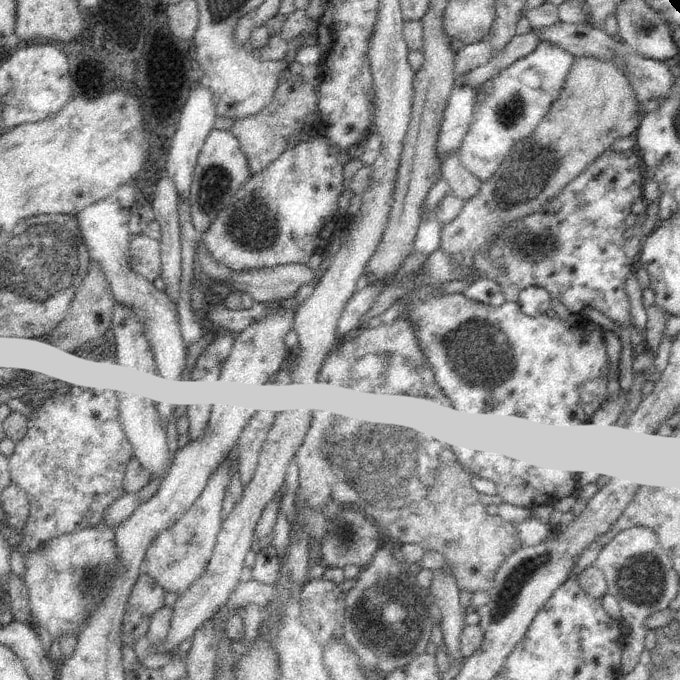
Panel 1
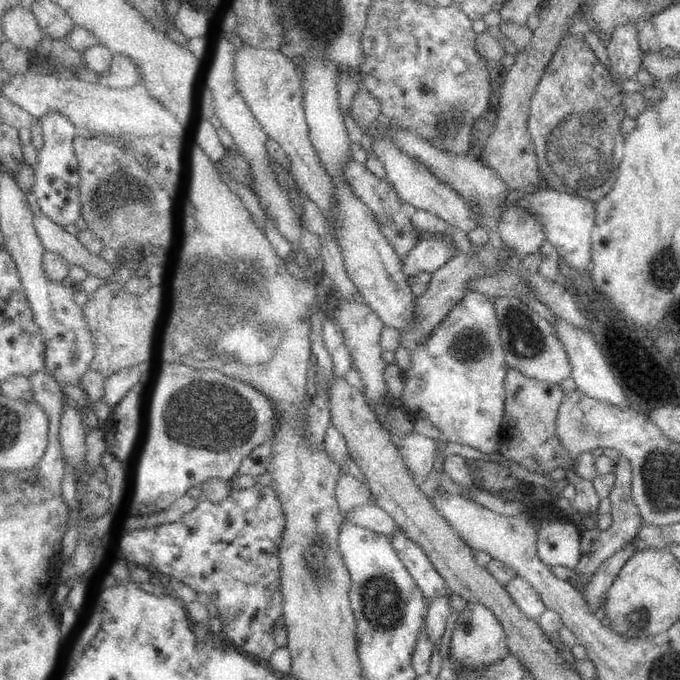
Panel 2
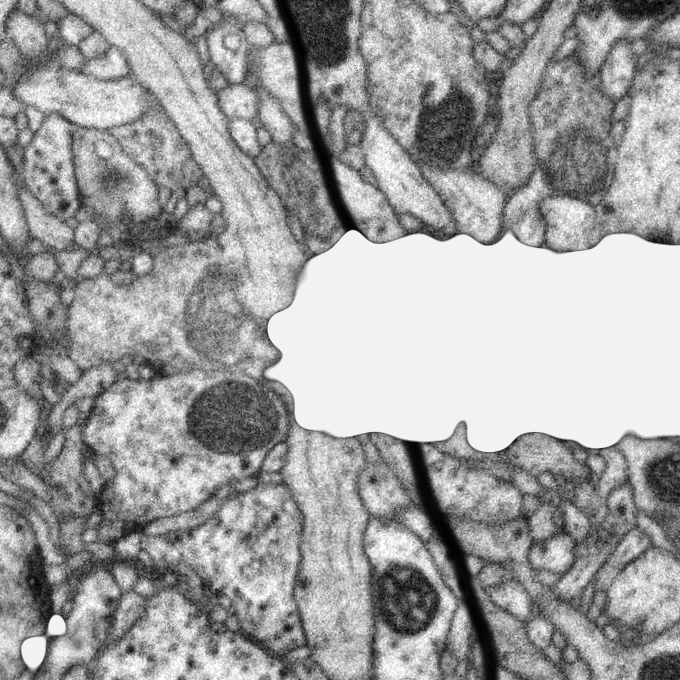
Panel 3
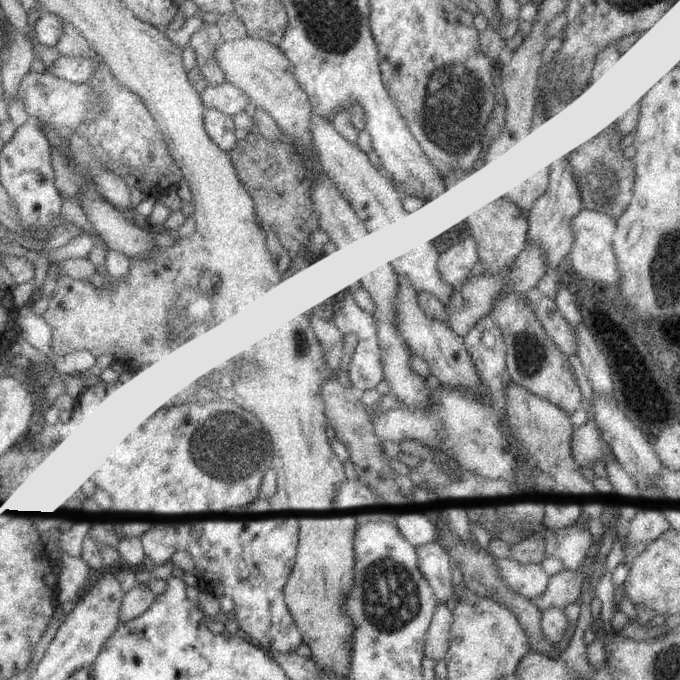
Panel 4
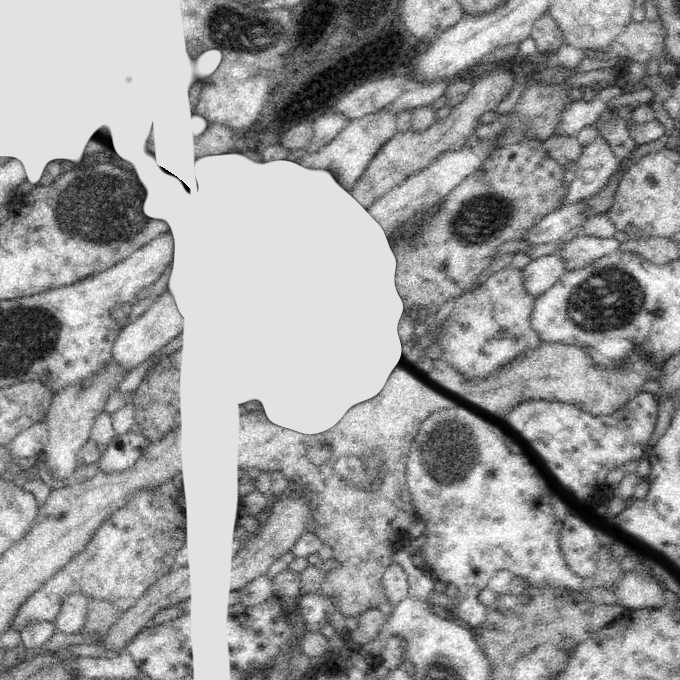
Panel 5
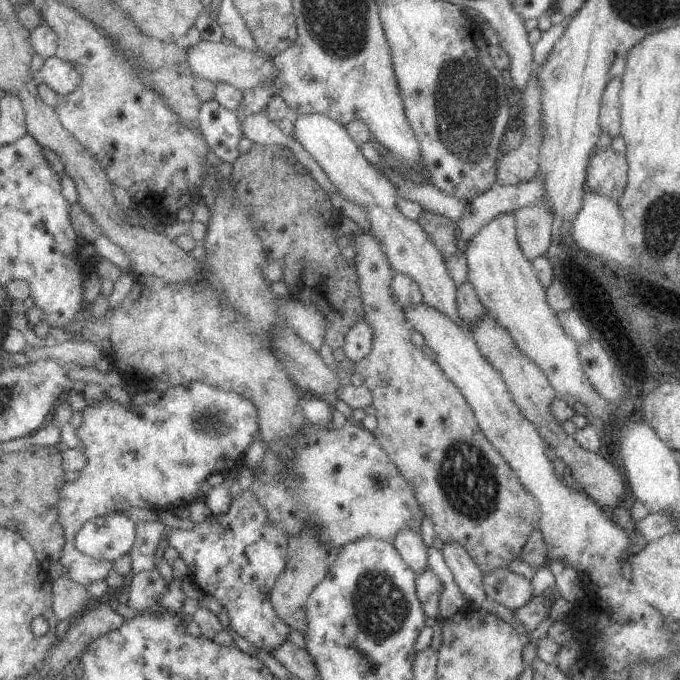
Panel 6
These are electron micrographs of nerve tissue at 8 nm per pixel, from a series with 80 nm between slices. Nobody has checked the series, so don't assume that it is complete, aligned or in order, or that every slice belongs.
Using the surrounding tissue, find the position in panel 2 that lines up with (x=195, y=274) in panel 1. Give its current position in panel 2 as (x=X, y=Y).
(x=473, y=266)

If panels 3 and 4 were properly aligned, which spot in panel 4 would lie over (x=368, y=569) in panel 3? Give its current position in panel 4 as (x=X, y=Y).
(x=357, y=565)

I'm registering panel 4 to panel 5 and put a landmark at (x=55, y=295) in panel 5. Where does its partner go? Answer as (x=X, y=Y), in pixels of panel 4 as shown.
(x=373, y=50)

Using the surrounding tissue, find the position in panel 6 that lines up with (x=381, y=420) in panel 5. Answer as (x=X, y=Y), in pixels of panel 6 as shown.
(x=249, y=351)

